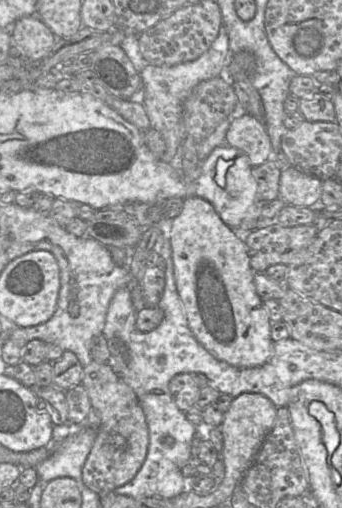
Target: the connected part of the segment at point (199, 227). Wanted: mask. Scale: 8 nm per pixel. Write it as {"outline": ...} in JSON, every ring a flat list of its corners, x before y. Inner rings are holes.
{"outline":[[189,196,184,199,183,207,180,214,175,217,171,222,170,241,172,247,174,276,177,291,184,307,189,328,197,341,207,351,209,351,216,360,229,366,239,368,253,368,264,365,272,355,273,341,271,339,271,321,269,319,268,311,264,305,264,301,256,292,254,284,255,272,251,268,250,257,248,255,247,247,242,239,242,236,238,236,229,226,227,226,222,221,212,204,210,204,207,200,197,196]]}

